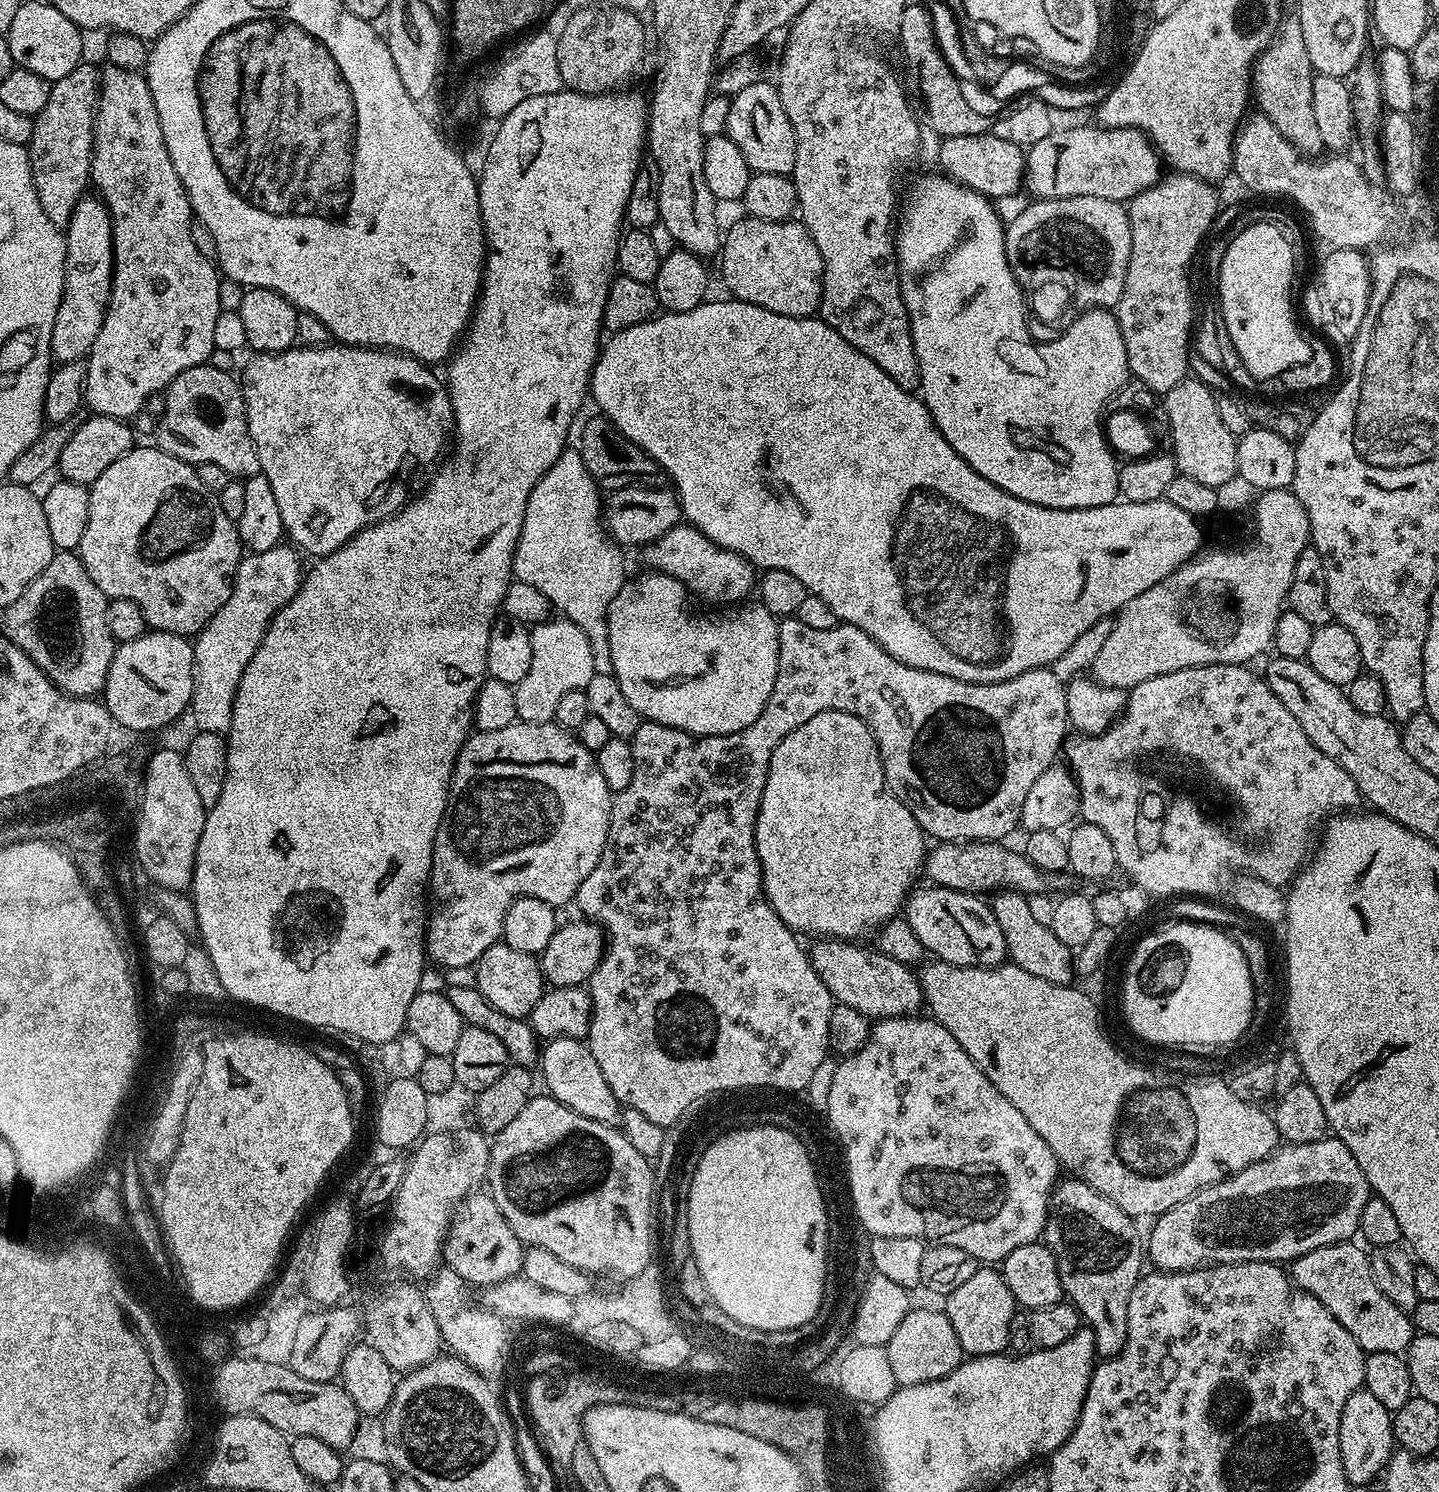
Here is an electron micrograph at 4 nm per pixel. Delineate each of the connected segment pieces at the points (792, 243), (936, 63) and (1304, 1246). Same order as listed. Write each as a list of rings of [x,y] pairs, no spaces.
[[[743,218],[737,224],[727,225],[722,236],[722,251],[719,253],[720,268],[724,271],[724,284],[731,295],[742,302],[750,302],[754,306],[762,306],[766,310],[774,310],[774,314],[787,316],[815,317],[820,310],[820,295],[824,289],[824,263],[822,254],[818,254],[818,246],[814,246],[814,238],[799,219],[787,220],[754,220]]]
[[[909,3],[904,9],[904,22],[899,25],[900,40],[904,43],[904,60],[908,63],[908,72],[912,75],[912,80],[916,83],[916,88],[920,91],[920,104],[924,107],[922,112],[922,124],[925,129],[937,132],[937,137],[947,138],[949,136],[969,136],[970,134],[985,135],[990,128],[990,120],[984,112],[974,110],[972,100],[964,94],[964,85],[950,70],[946,58],[942,58],[940,48],[936,45],[934,38],[934,26],[932,25],[932,15],[928,12],[923,3]]]
[[[1325,1138],[1318,1142],[1302,1142],[1301,1144],[1285,1143],[1277,1147],[1276,1151],[1265,1158],[1246,1166],[1233,1176],[1227,1176],[1222,1182],[1211,1184],[1210,1187],[1196,1192],[1186,1202],[1166,1210],[1162,1215],[1155,1217],[1152,1233],[1146,1236],[1146,1256],[1153,1269],[1162,1272],[1189,1272],[1195,1268],[1207,1268],[1213,1264],[1237,1264],[1238,1262],[1254,1262],[1255,1260],[1271,1260],[1273,1262],[1291,1262],[1310,1250],[1318,1250],[1322,1246],[1343,1244],[1351,1241],[1360,1231],[1362,1206],[1366,1206],[1370,1189],[1366,1182],[1366,1174],[1362,1174],[1362,1166],[1358,1166],[1354,1154],[1346,1150],[1342,1141],[1335,1138]]]

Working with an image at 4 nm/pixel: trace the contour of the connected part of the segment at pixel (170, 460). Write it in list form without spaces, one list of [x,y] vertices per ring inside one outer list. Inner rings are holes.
[[[136,446],[131,452],[118,458],[118,462],[111,464],[90,485],[88,497],[90,498],[90,518],[86,526],[86,534],[82,534],[78,555],[86,566],[86,574],[90,574],[90,578],[94,578],[94,586],[98,586],[98,590],[102,590],[105,596],[111,599],[126,598],[130,602],[134,602],[134,606],[138,606],[138,610],[142,610],[149,629],[157,632],[173,632],[185,638],[195,637],[210,622],[210,618],[214,618],[214,614],[218,614],[218,610],[222,610],[226,598],[230,598],[232,582],[236,579],[236,567],[240,565],[242,559],[240,531],[236,529],[235,520],[226,518],[226,513],[222,511],[220,505],[219,495],[206,486],[202,486],[202,478],[198,478],[193,465],[187,464],[184,460],[179,460],[177,456],[163,452],[155,446],[149,446],[149,448]]]

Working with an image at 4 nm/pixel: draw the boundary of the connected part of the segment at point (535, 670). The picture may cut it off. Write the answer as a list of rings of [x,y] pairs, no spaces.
[[[549,618],[531,629],[532,657],[530,658],[530,670],[522,682],[515,684],[516,689],[516,715],[525,724],[547,724],[555,721],[558,701],[570,694],[570,690],[585,689],[590,678],[597,673],[594,666],[594,654],[590,646],[590,638],[574,622],[563,618]]]

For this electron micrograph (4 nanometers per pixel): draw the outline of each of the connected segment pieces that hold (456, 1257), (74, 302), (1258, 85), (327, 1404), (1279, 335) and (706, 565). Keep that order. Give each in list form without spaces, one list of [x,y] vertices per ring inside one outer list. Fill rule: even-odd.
[[[476,1190],[464,1197],[452,1213],[452,1223],[444,1241],[443,1263],[469,1286],[478,1284],[487,1290],[494,1284],[515,1280],[524,1267],[525,1245],[510,1230],[502,1210],[487,1191]]]
[[[82,198],[76,203],[74,214],[66,225],[64,293],[50,334],[52,359],[60,364],[84,360],[91,352],[94,338],[98,338],[98,330],[102,330],[112,289],[112,220],[103,200],[88,199]]]
[[[1285,19],[1276,39],[1265,52],[1260,53],[1252,65],[1250,92],[1259,111],[1270,120],[1286,140],[1309,158],[1316,158],[1325,151],[1321,133],[1314,119],[1313,93],[1311,84],[1314,77],[1310,54],[1302,42],[1299,19]]]
[[[234,1358],[214,1386],[217,1405],[233,1416],[257,1416],[289,1437],[322,1438],[326,1446],[345,1450],[356,1436],[362,1413],[354,1406],[354,1398],[336,1382],[318,1382],[293,1376],[284,1368],[273,1367],[268,1358],[241,1360]]]
[[[1261,222],[1242,230],[1228,241],[1228,249],[1221,258],[1218,292],[1218,307],[1230,330],[1230,342],[1238,354],[1243,371],[1257,376],[1260,380],[1275,381],[1290,366],[1306,362],[1312,353],[1310,340],[1300,333],[1296,325],[1296,316],[1292,313],[1292,275],[1296,272],[1296,256],[1292,253],[1292,244],[1284,237],[1284,232],[1276,224]]]
[[[687,522],[677,524],[668,533],[662,534],[650,544],[643,545],[644,560],[649,569],[664,572],[670,578],[682,582],[693,597],[716,604],[712,606],[736,606],[749,599],[748,591],[753,591],[758,576],[754,566],[746,558],[710,542],[699,528]]]

